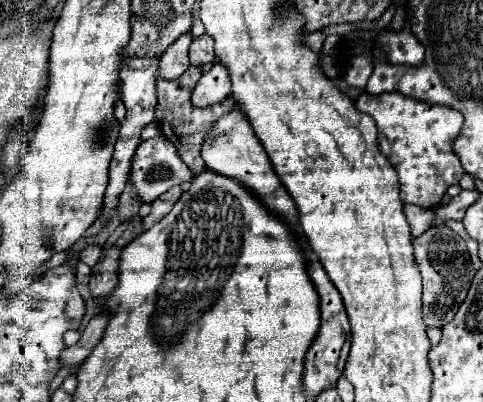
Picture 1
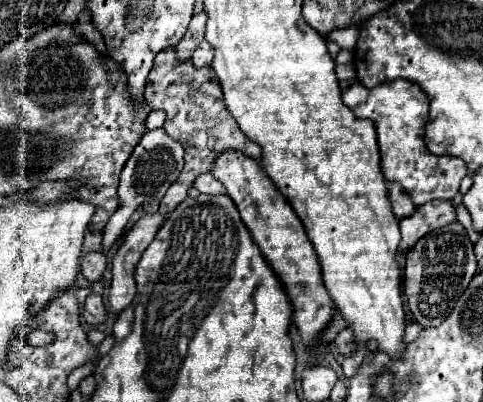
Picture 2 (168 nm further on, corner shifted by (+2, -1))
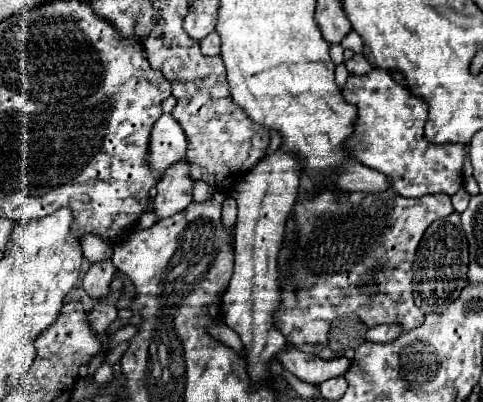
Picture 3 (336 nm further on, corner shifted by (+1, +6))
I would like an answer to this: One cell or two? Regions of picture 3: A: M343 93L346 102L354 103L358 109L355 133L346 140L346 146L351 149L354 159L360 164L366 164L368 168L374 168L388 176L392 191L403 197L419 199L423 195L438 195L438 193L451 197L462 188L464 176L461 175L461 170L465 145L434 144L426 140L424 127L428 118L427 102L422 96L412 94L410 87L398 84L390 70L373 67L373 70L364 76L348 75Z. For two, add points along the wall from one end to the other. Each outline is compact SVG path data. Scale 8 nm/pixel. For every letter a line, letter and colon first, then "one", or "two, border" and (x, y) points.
A: one

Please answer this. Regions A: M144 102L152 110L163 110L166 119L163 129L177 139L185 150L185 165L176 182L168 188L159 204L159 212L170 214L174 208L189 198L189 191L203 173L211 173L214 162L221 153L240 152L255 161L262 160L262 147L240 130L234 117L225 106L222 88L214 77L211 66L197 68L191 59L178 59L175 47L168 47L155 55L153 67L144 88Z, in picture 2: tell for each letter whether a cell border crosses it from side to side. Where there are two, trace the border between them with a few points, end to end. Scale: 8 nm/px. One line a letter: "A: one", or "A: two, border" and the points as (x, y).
A: one

